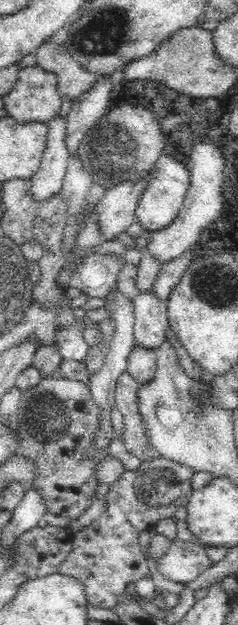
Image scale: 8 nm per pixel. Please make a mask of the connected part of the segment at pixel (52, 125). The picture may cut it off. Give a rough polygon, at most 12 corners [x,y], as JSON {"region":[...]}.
{"region":[[66,116],[46,123],[46,147],[31,176],[33,197],[61,190],[68,164]]}

